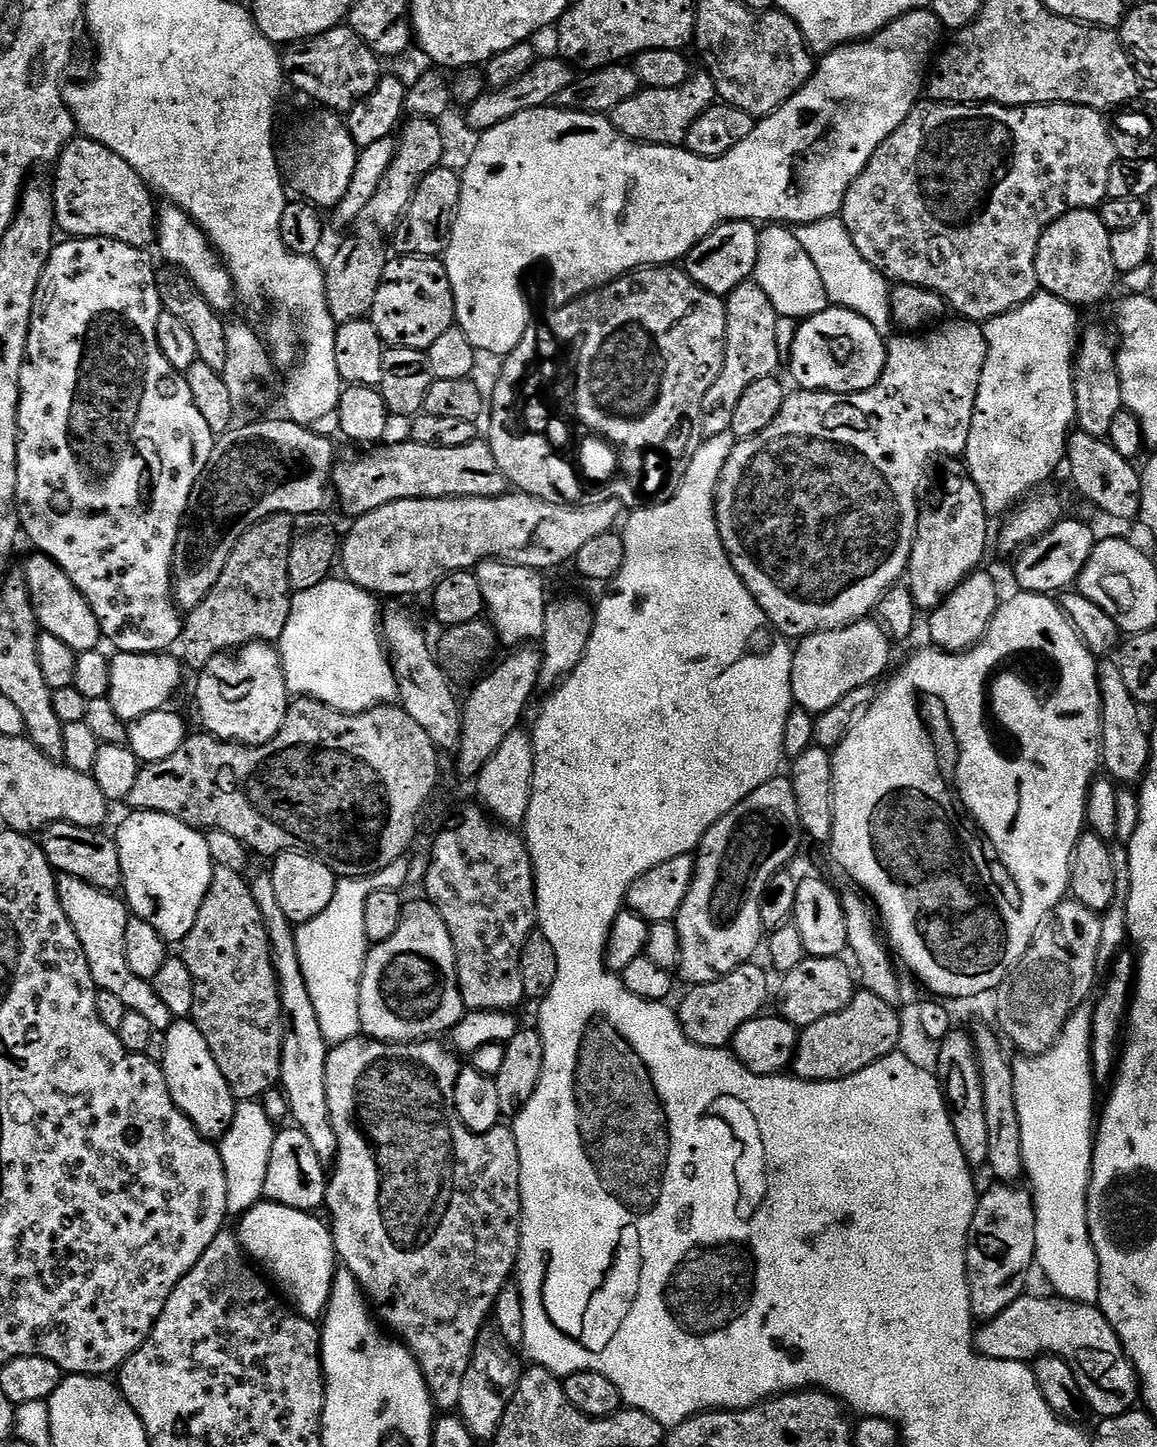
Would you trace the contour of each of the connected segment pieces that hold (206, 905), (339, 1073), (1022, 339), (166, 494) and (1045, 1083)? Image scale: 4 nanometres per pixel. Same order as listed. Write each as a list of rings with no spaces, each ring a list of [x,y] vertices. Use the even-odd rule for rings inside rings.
[[[213,867],[210,890],[202,898],[202,910],[194,918],[194,930],[182,941],[183,948],[186,970],[194,978],[192,1023],[202,1030],[237,1101],[260,1100],[280,1083],[286,1021],[266,922],[244,872]]]
[[[358,1035],[353,1040],[347,1040],[342,1044],[335,1045],[329,1051],[328,1057],[326,1058],[326,1102],[330,1106],[330,1122],[334,1126],[334,1134],[338,1138],[338,1146],[336,1147],[334,1167],[331,1169],[328,1182],[326,1212],[332,1215],[332,1220],[330,1219],[332,1241],[336,1247],[336,1255],[339,1263],[343,1267],[348,1268],[350,1274],[354,1274],[354,1278],[358,1281],[360,1288],[368,1298],[369,1305],[374,1309],[375,1315],[411,1350],[413,1358],[418,1362],[418,1366],[426,1378],[426,1386],[428,1387],[428,1393],[432,1395],[433,1405],[441,1413],[452,1414],[460,1407],[462,1381],[466,1379],[466,1370],[470,1370],[470,1358],[474,1354],[477,1344],[482,1339],[482,1333],[480,1331],[483,1330],[484,1323],[486,1325],[489,1323],[492,1308],[496,1305],[498,1294],[502,1294],[502,1290],[513,1279],[516,1270],[516,1259],[520,1257],[520,1215],[522,1214],[522,1202],[520,1201],[520,1159],[518,1158],[518,1142],[516,1141],[515,1131],[511,1127],[504,1128],[505,1126],[497,1126],[491,1128],[489,1132],[471,1132],[465,1126],[456,1109],[456,1099],[454,1098],[454,1090],[456,1089],[458,1074],[460,1073],[462,1064],[445,1045],[444,1049],[440,1043],[441,1041],[439,1039],[433,1038],[430,1040],[413,1040],[411,1044],[387,1044],[381,1040],[369,1040],[363,1035]]]
[[[1040,290],[1025,304],[993,320],[983,321],[988,353],[978,382],[978,398],[963,459],[968,460],[967,475],[971,476],[974,486],[978,486],[989,517],[1003,517],[1018,501],[1039,489],[1039,484],[1046,483],[1059,468],[1061,471],[1065,463],[1068,437],[1076,418],[1072,370],[1081,339],[1080,316],[1076,312],[1079,311],[1062,298]]]
[[[64,238],[57,243],[50,254],[50,262],[46,262],[46,270],[42,270],[42,282],[38,282],[38,294],[34,298],[34,314],[30,318],[30,338],[28,339],[28,360],[22,366],[22,382],[20,383],[20,405],[18,406],[18,426],[20,427],[20,441],[18,442],[18,494],[16,495],[16,509],[20,515],[20,527],[25,537],[32,539],[32,544],[37,553],[50,557],[58,566],[62,566],[62,570],[70,578],[70,582],[74,582],[74,586],[78,586],[78,590],[82,594],[82,598],[86,598],[86,602],[90,602],[90,610],[94,610],[94,618],[98,618],[98,626],[100,627],[100,635],[105,641],[108,640],[113,644],[116,652],[137,652],[138,654],[164,654],[169,651],[168,648],[177,643],[180,638],[180,630],[182,627],[182,612],[176,607],[174,593],[172,590],[172,559],[174,558],[174,550],[176,549],[176,539],[180,533],[180,524],[184,520],[184,513],[188,511],[188,503],[190,502],[190,494],[192,487],[198,482],[198,478],[206,470],[206,462],[210,462],[210,454],[214,437],[210,426],[206,426],[202,414],[198,411],[198,406],[194,406],[194,398],[190,394],[190,386],[186,386],[186,378],[183,372],[174,370],[174,366],[170,366],[170,362],[166,362],[166,358],[162,354],[162,350],[158,346],[158,318],[162,311],[160,306],[160,295],[158,294],[158,286],[156,285],[157,269],[152,268],[152,264],[148,261],[147,251],[130,246],[126,242],[118,242],[110,238]]]
[[[1085,1006],[1080,1008],[1078,1011],[1071,1016],[1071,1018],[1062,1026],[1062,1030],[1058,1034],[1058,1038],[1054,1042],[1054,1046],[1050,1046],[1050,1050],[1046,1050],[1042,1054],[1037,1056],[1024,1056],[1020,1058],[1020,1061],[1017,1059],[1012,1065],[1012,1073],[1014,1074],[1014,1102],[1018,1106],[1018,1122],[1022,1126],[1022,1158],[1024,1159],[1024,1176],[1026,1177],[1027,1183],[1030,1185],[1030,1191],[1032,1193],[1032,1201],[1034,1202],[1034,1210],[1036,1211],[1036,1263],[1035,1267],[1037,1269],[1041,1268],[1044,1271],[1044,1276],[1048,1279],[1048,1284],[1053,1288],[1055,1295],[1062,1300],[1078,1300],[1082,1304],[1091,1304],[1095,1305],[1100,1298],[1100,1267],[1098,1266],[1098,1258],[1096,1257],[1096,1251],[1094,1246],[1090,1242],[1090,1230],[1088,1229],[1088,1183],[1092,1177],[1092,1146],[1094,1143],[1094,1113],[1098,1108],[1098,1100],[1096,1104],[1096,1091],[1098,1091],[1097,1083],[1092,1077],[1092,1059],[1090,1058],[1090,1038],[1092,1037],[1092,1010],[1091,1007]]]

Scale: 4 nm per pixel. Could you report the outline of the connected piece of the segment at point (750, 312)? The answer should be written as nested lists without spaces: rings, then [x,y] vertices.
[[[755,279],[747,280],[745,284],[740,284],[731,292],[729,296],[726,298],[726,322],[728,325],[726,326],[726,354],[724,355],[724,365],[722,366],[722,374],[718,374],[718,378],[714,378],[714,386],[710,386],[710,390],[706,390],[706,398],[702,398],[702,406],[700,407],[700,415],[698,417],[698,425],[700,424],[700,428],[704,431],[703,435],[705,437],[713,436],[714,434],[726,434],[727,432],[732,431],[732,423],[734,422],[734,409],[738,406],[738,402],[742,398],[742,394],[748,389],[749,386],[754,382],[758,382],[758,378],[766,378],[767,376],[776,376],[778,370],[776,367],[781,367],[782,358],[778,354],[778,337],[777,331],[778,326],[777,322],[777,314],[774,310],[774,306],[770,303],[770,298],[766,298],[766,294],[763,293],[762,288],[758,286],[755,282]]]

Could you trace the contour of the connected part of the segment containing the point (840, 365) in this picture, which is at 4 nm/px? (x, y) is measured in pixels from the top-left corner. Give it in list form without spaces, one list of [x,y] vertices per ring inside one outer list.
[[[827,306],[821,312],[813,311],[807,320],[799,321],[792,347],[792,355],[787,357],[786,368],[792,371],[792,380],[797,389],[806,392],[865,392],[874,387],[884,372],[886,362],[885,337],[874,330],[870,322],[850,309]]]

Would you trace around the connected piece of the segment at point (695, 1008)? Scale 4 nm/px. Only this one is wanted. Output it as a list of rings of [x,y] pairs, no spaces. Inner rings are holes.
[[[749,962],[726,974],[721,980],[689,987],[684,1001],[681,1002],[680,1008],[678,1007],[680,1025],[686,1038],[698,1046],[727,1049],[734,1034],[738,1034],[738,1026],[746,1026],[746,1022],[765,1011],[769,976],[769,973],[765,972],[756,962]]]

